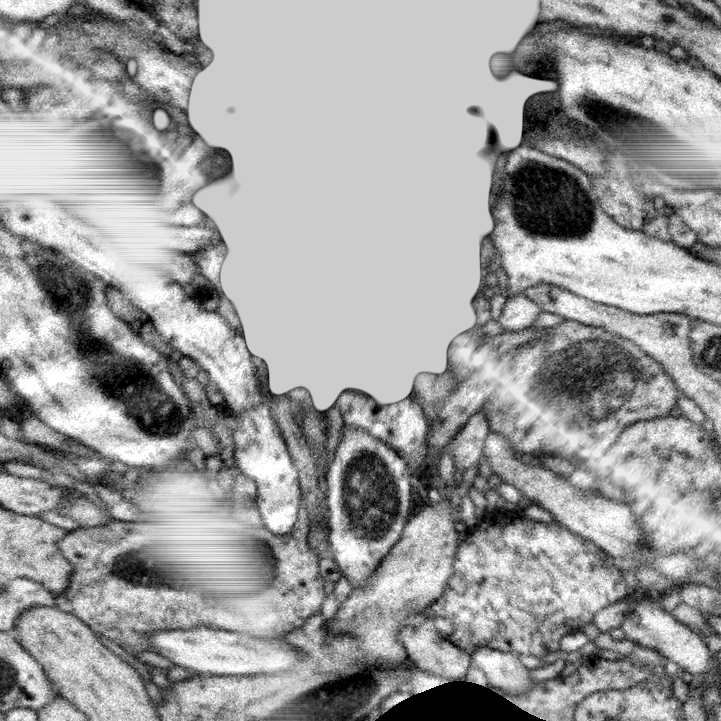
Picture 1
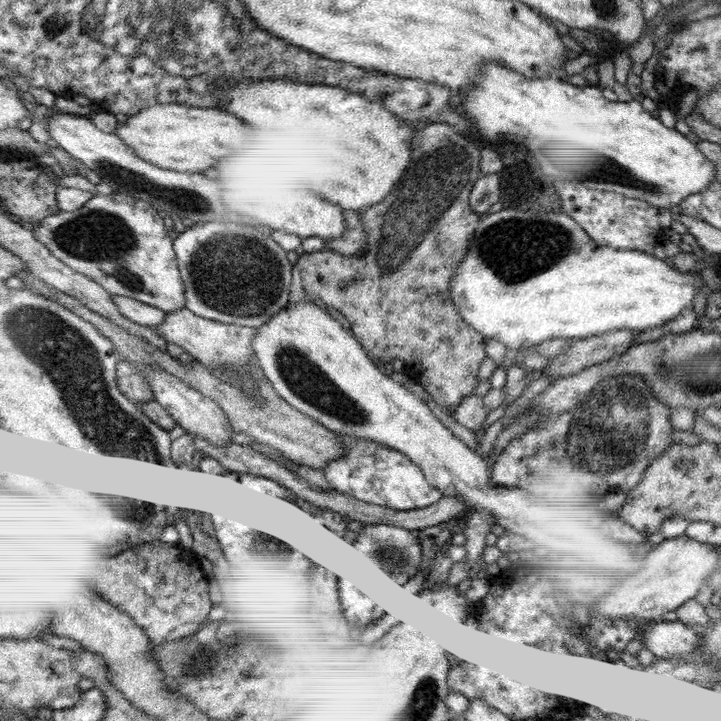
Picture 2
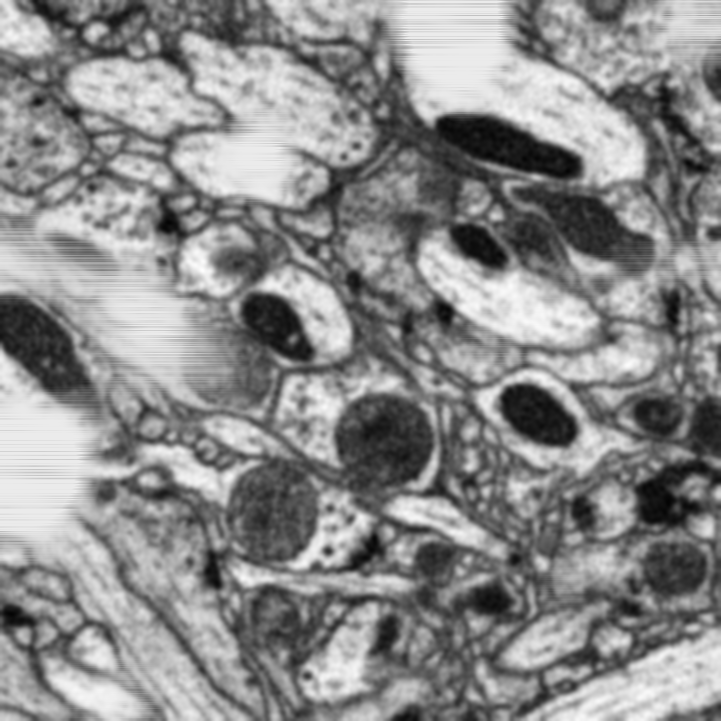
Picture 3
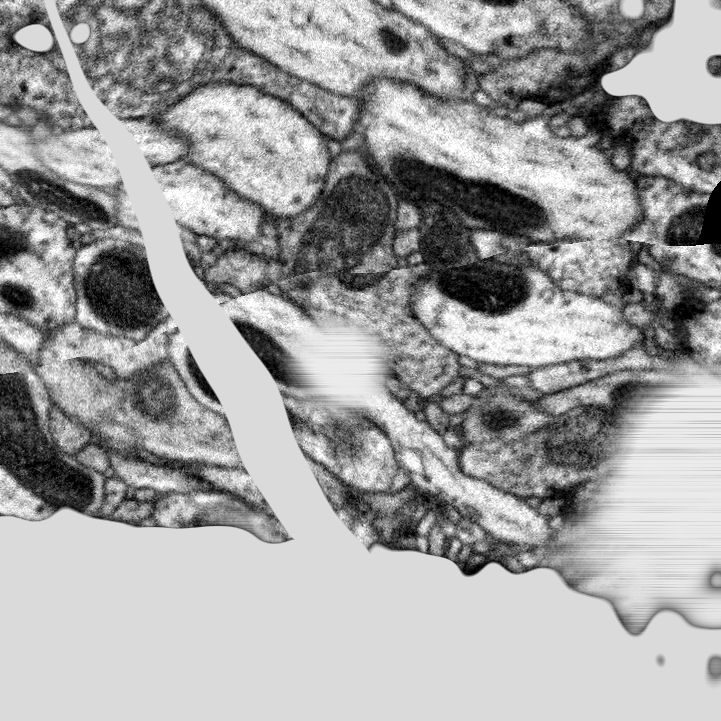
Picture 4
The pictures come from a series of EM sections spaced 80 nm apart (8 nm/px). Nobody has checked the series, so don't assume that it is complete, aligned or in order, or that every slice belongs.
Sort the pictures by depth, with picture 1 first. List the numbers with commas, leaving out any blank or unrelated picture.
1, 2, 4, 3

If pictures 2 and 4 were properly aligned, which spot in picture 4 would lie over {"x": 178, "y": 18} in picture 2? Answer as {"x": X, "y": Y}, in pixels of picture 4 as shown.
{"x": 155, "y": 34}

